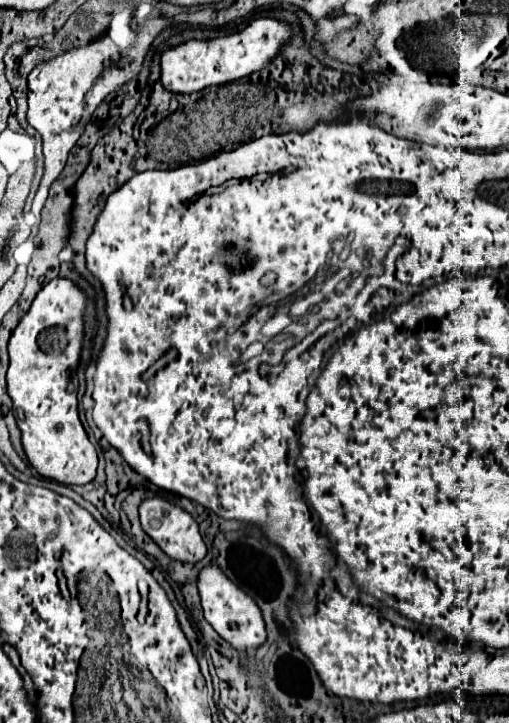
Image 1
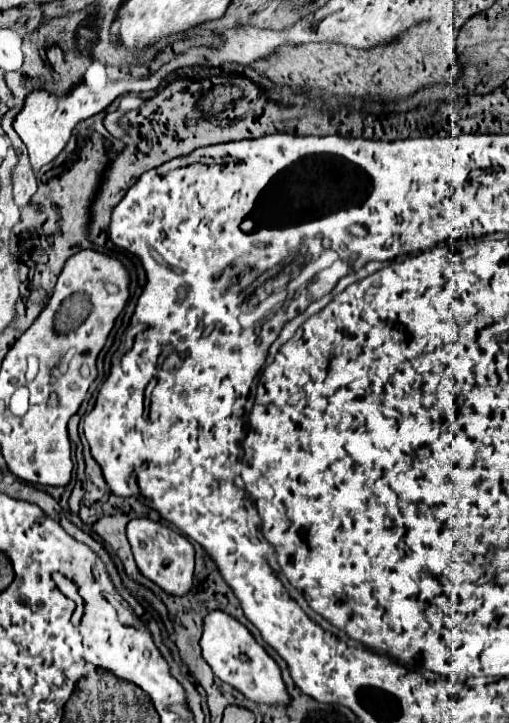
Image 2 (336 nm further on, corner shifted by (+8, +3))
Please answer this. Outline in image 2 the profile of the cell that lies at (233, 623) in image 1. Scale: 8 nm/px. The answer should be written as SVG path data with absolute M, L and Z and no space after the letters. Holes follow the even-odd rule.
M211 611L205 617L205 625L203 625L201 653L203 653L203 659L209 663L209 667L213 669L213 673L221 681L235 687L239 693L243 693L247 699L255 703L289 707L291 697L281 679L279 665L267 655L267 651L253 639L247 627L241 625L237 619L229 617L223 611Z

